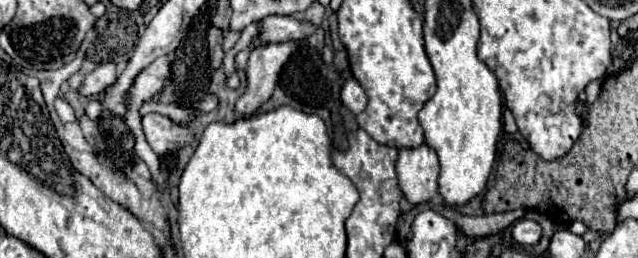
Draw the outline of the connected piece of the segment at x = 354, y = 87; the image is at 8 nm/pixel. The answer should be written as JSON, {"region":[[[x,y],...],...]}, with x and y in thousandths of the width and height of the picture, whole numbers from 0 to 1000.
{"region":[[[544,306],[538,329],[538,360],[534,360],[534,391],[544,422],[550,422],[556,446],[566,438],[575,407],[575,368],[569,353],[569,337],[556,314],[556,306]]]}

